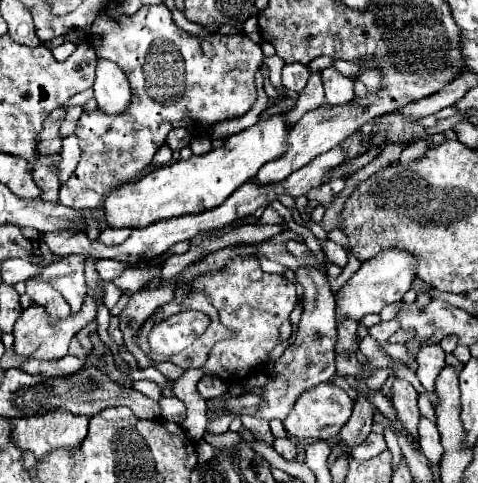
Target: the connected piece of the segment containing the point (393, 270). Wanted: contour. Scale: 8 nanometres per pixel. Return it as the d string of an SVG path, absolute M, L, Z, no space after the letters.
M385 249L377 257L365 261L359 267L359 271L335 293L337 319L349 317L353 321L361 321L365 315L379 313L385 305L401 301L403 295L409 291L411 281L415 279L415 265L417 265L417 257L401 249Z

